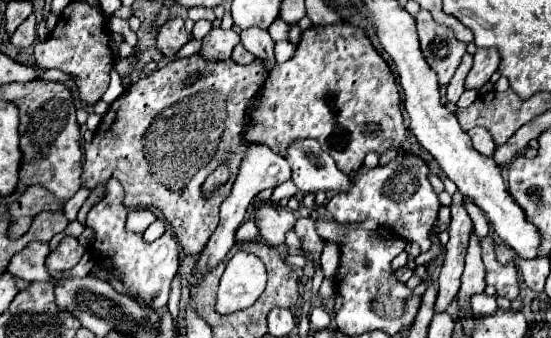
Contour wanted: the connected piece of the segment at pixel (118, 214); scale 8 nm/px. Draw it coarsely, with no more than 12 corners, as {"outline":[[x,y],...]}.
{"outline":[[124,188],[88,212],[92,258],[110,258],[130,294],[164,308],[178,270],[166,232],[152,244],[124,230]]}

